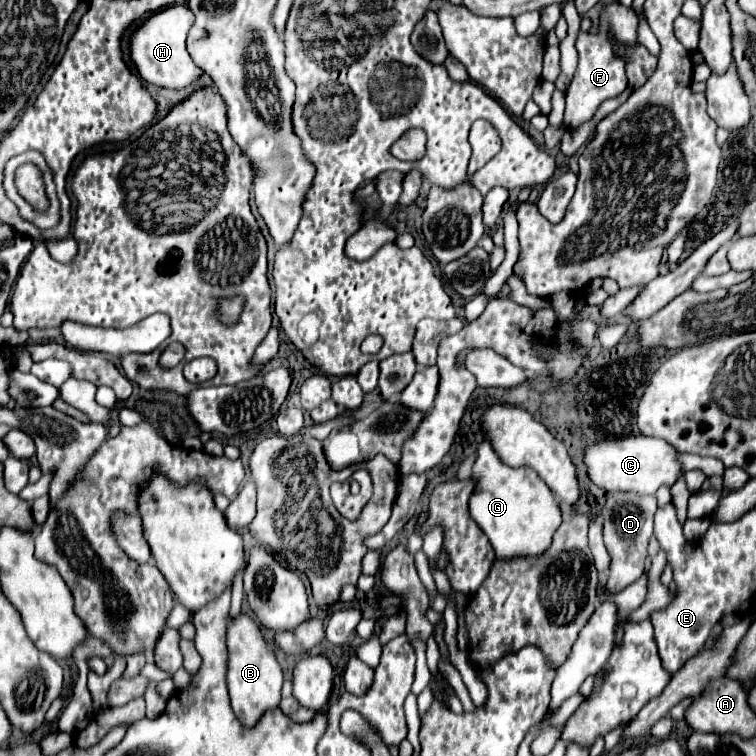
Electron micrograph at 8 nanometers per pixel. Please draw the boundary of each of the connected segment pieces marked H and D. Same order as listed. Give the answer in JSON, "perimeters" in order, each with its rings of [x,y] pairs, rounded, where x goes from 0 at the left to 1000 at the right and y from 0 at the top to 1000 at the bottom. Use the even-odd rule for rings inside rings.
{"perimeters":[[[[234,5],[205,16],[173,42],[171,77],[187,106],[216,116],[245,116],[269,98],[255,85],[250,69],[245,66],[245,50],[253,32],[255,32],[255,16],[245,5]]],[[[813,651],[798,672],[798,714],[808,735],[803,751],[803,786],[816,788],[824,778],[843,770],[853,757],[856,717],[864,709],[864,680],[869,675],[866,656],[843,656],[837,651]]]]}

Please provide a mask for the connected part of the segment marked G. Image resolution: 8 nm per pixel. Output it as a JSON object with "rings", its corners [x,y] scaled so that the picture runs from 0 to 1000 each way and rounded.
{"rings":[[[639,582],[631,590],[623,632],[628,646],[620,659],[620,680],[652,720],[657,738],[716,733],[729,720],[729,709],[742,693],[742,675],[708,622],[700,622],[700,616],[668,616],[649,587]]]}

